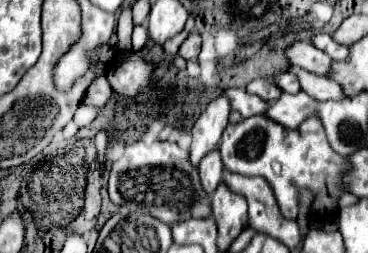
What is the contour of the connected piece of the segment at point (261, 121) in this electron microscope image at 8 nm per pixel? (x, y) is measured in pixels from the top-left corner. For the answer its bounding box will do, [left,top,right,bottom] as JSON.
[222,114,350,218]

